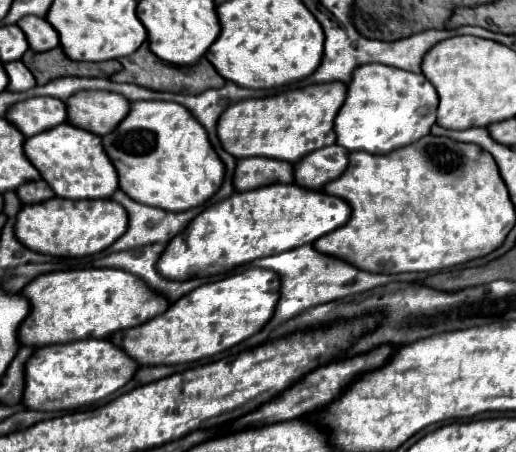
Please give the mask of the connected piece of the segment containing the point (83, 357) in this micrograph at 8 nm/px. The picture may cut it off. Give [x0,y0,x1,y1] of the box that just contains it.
[23,340,137,410]

